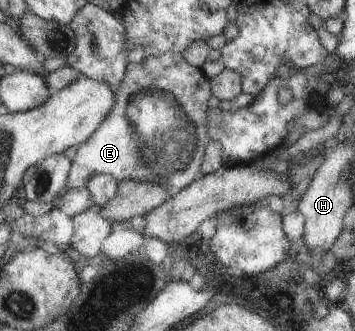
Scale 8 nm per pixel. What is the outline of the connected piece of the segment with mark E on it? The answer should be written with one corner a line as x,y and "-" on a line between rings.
173,52
147,56
138,63
131,62
126,65
123,79
114,95
114,102
103,121
77,146
57,195
61,196
67,190
83,187
95,174
109,174
118,182
129,178
139,180
143,175
153,176
167,189
169,195
177,193
189,182
200,177
199,165
209,141
204,126
204,113
210,96
210,80
200,68
189,65
181,54

